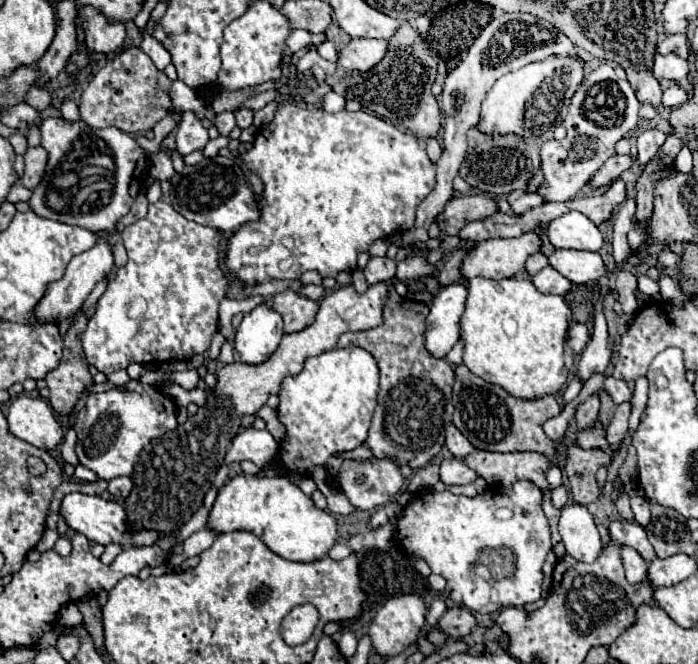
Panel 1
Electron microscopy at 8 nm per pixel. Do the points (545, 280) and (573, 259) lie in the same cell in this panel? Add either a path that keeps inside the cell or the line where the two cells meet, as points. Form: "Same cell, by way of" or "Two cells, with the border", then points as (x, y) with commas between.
Two cells, with the border (548, 265), (556, 268), (556, 271), (566, 276), (574, 284)

